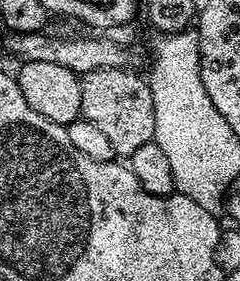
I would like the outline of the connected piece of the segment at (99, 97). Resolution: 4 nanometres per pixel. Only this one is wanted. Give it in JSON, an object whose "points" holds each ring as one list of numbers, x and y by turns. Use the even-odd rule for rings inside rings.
{"points":[[114,66,97,68,81,78,82,117,97,124,97,128,113,144,116,155,130,156,141,144,152,141,155,136,155,113,153,96,148,79,131,68]]}

